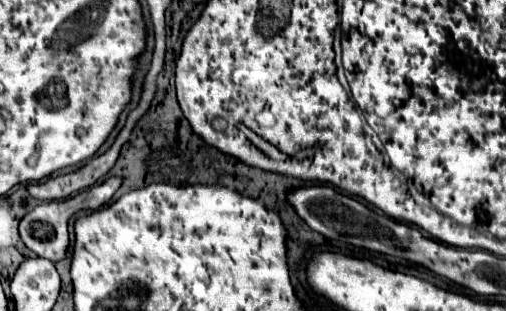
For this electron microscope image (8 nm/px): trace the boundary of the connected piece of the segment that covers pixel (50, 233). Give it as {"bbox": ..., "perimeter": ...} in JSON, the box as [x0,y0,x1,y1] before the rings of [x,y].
{"bbox":[19,177,123,263],"perimeter":[[[109,177],[101,185],[89,187],[85,191],[81,191],[79,195],[69,197],[65,201],[49,201],[49,203],[37,205],[19,223],[19,233],[21,233],[23,243],[33,253],[37,253],[39,257],[45,257],[45,259],[49,259],[53,263],[61,261],[65,257],[65,251],[67,251],[67,245],[69,245],[69,235],[67,235],[67,221],[69,221],[69,217],[75,215],[77,211],[83,211],[83,209],[99,209],[99,207],[103,207],[103,203],[107,203],[115,195],[115,191],[121,187],[121,183],[123,183],[121,177]]]}

